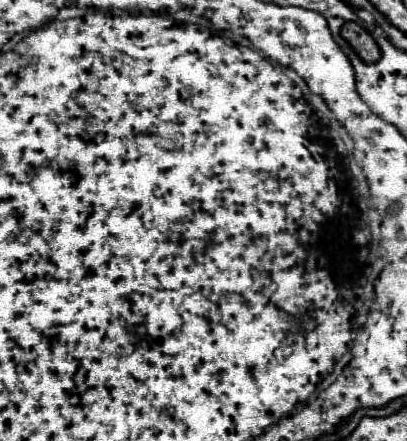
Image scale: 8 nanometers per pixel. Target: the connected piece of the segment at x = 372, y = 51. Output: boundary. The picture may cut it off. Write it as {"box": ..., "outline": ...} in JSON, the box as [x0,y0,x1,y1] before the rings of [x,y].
{"box":[341,23,381,63],"outline":[[[345,23],[341,27],[341,35],[347,39],[347,43],[353,47],[353,51],[365,61],[365,63],[375,63],[381,59],[381,51],[373,37],[357,23]]]}

